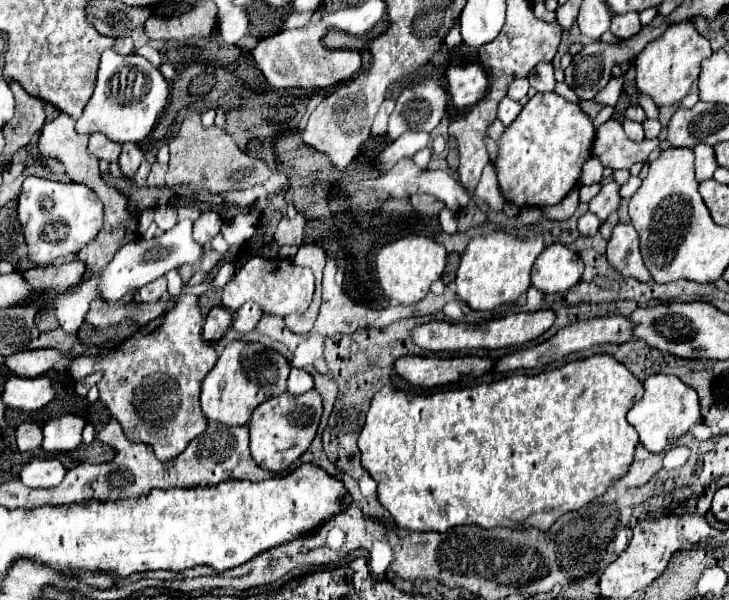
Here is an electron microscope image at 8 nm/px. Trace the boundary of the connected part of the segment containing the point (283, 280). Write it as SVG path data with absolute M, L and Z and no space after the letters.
M253 258L249 260L233 280L223 288L221 302L219 306L235 312L241 304L245 302L255 302L263 310L263 314L273 314L287 318L291 314L303 314L313 298L313 272L309 268L295 266L287 258L273 258L273 260L263 260L263 258Z

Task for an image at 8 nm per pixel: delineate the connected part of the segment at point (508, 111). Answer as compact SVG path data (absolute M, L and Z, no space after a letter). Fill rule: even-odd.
M503 98L497 106L497 118L503 122L503 126L509 126L521 112L521 104L513 102L511 98Z

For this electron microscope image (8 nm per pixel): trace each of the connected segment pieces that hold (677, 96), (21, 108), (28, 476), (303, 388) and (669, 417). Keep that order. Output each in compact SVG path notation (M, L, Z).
M689 22L671 24L663 36L649 42L645 50L635 58L637 70L637 90L647 94L657 106L681 104L681 100L691 92L691 86L701 74L701 62L713 54L709 40L705 40Z
M11 82L11 90L15 94L17 106L15 106L15 116L9 124L5 124L3 134L5 134L5 148L1 162L9 164L13 154L23 148L43 126L45 122L45 112L43 112L43 102L29 96L17 82Z
M39 456L21 468L21 482L29 488L53 488L65 478L65 468L55 458Z
M291 368L289 380L287 380L287 392L289 394L303 394L303 392L309 392L311 388L313 388L311 374L307 374L299 368Z
M655 374L649 376L645 382L645 394L643 398L629 410L627 422L637 430L639 442L649 450L649 452L663 452L671 444L675 444L683 434L689 432L693 424L699 422L699 398L693 388L683 384L677 376L665 376L665 374Z

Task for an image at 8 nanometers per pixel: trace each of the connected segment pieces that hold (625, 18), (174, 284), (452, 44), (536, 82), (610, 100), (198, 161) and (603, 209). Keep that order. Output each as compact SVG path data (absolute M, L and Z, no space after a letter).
M627 12L623 16L613 16L613 20L611 20L611 32L621 40L631 38L639 30L641 30L641 22L639 22L637 12Z
M175 270L167 274L167 280L169 280L169 294L171 294L173 300L177 300L181 296L181 292L183 292L183 282L181 282L181 278L179 278L179 274Z
M455 22L453 24L453 30L449 30L447 32L447 38L445 38L445 44L447 44L447 48L457 48L457 46L461 46L461 32L459 32L459 22Z
M537 64L533 72L529 72L527 80L537 92L551 92L555 88L555 78L553 78L553 64Z
M623 76L613 78L613 80L609 80L609 84L601 90L601 94L599 94L601 100L597 100L597 102L601 102L601 104L609 104L609 106L615 106L617 100L619 100L619 96L621 96L621 90L623 90Z
M219 126L211 128L197 128L197 130L181 130L175 140L169 142L169 170L165 174L167 186L175 184L191 184L193 188L203 188L213 194L251 188L263 184L273 172L265 160L247 156L239 150L233 138Z
M605 182L601 186L601 192L589 202L589 212L593 212L601 222L621 206L621 186L617 182Z

